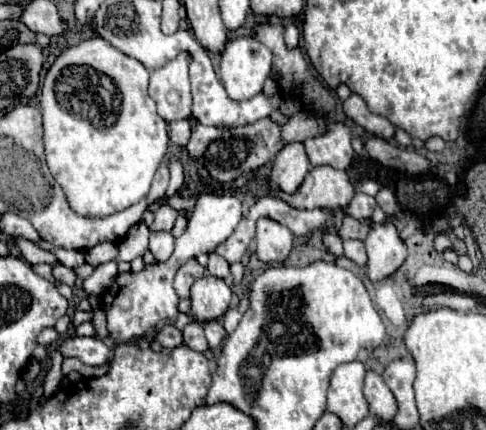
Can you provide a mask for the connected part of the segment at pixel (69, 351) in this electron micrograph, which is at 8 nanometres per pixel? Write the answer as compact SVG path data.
M71 336L59 342L59 352L63 354L63 358L79 358L83 364L99 366L109 362L111 348L99 338Z

